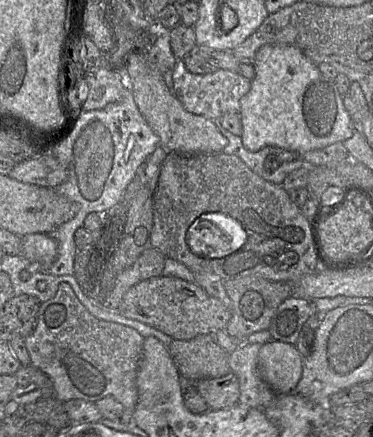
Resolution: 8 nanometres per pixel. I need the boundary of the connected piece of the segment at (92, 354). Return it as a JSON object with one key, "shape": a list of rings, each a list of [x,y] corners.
{"shape":[[[64,282],[59,284],[52,299],[41,304],[36,329],[25,338],[31,365],[49,377],[58,401],[95,403],[112,396],[125,409],[134,409],[138,401],[136,377],[143,342],[144,337],[135,329],[91,315]]]}

